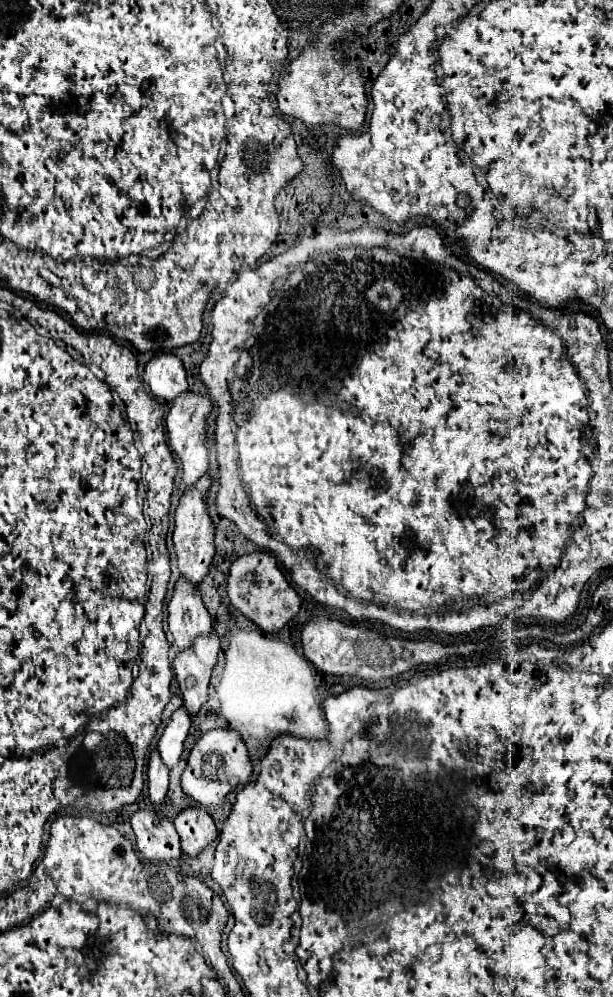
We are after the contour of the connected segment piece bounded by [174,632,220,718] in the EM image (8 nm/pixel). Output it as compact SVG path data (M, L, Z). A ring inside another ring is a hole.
M212 632L210 636L196 638L192 648L178 652L174 658L174 672L184 698L184 708L192 718L206 702L206 690L218 650L220 640L216 632Z

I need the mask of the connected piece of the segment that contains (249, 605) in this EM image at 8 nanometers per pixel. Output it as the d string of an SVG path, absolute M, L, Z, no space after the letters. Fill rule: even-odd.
M252 552L232 562L228 578L228 598L238 612L242 612L248 620L270 634L280 632L298 614L300 608L300 596L280 572L276 558L268 552Z

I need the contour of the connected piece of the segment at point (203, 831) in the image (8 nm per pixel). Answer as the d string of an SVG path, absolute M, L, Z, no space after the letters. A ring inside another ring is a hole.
M204 808L182 810L176 816L174 826L176 826L180 842L182 842L182 852L188 858L196 858L218 836L214 820L210 818L208 812L204 812Z

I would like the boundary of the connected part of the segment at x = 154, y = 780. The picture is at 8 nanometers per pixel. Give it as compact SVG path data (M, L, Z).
M158 750L150 754L148 760L148 798L154 806L158 806L168 790L168 768L162 764Z

